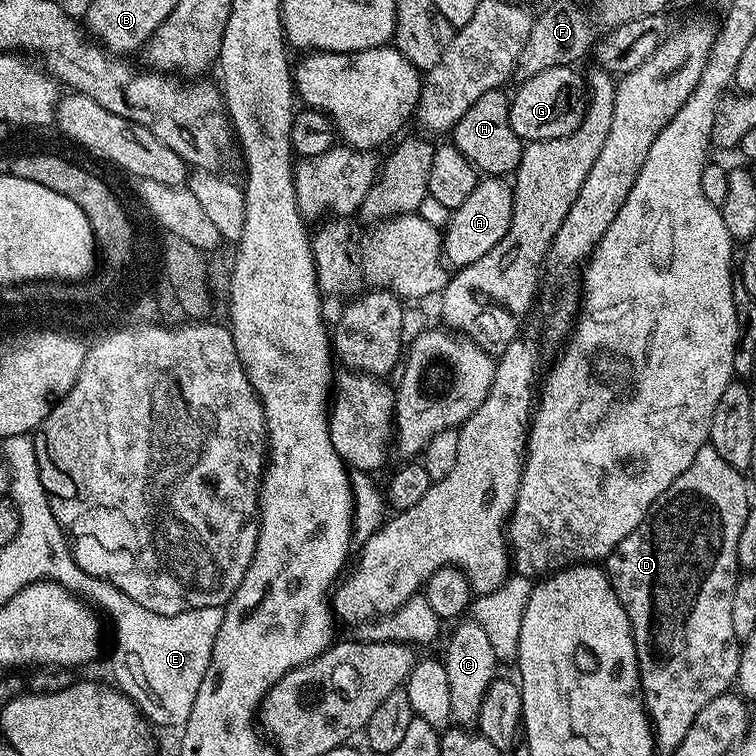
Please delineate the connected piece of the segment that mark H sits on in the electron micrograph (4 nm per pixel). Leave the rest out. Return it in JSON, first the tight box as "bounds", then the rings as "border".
{"bounds":[450,88,524,178],"border":[[[500,88],[482,94],[482,98],[478,98],[462,118],[458,118],[450,133],[450,143],[466,154],[477,173],[488,178],[504,178],[515,173],[524,153],[524,144],[510,126],[509,99],[509,93]]]}

